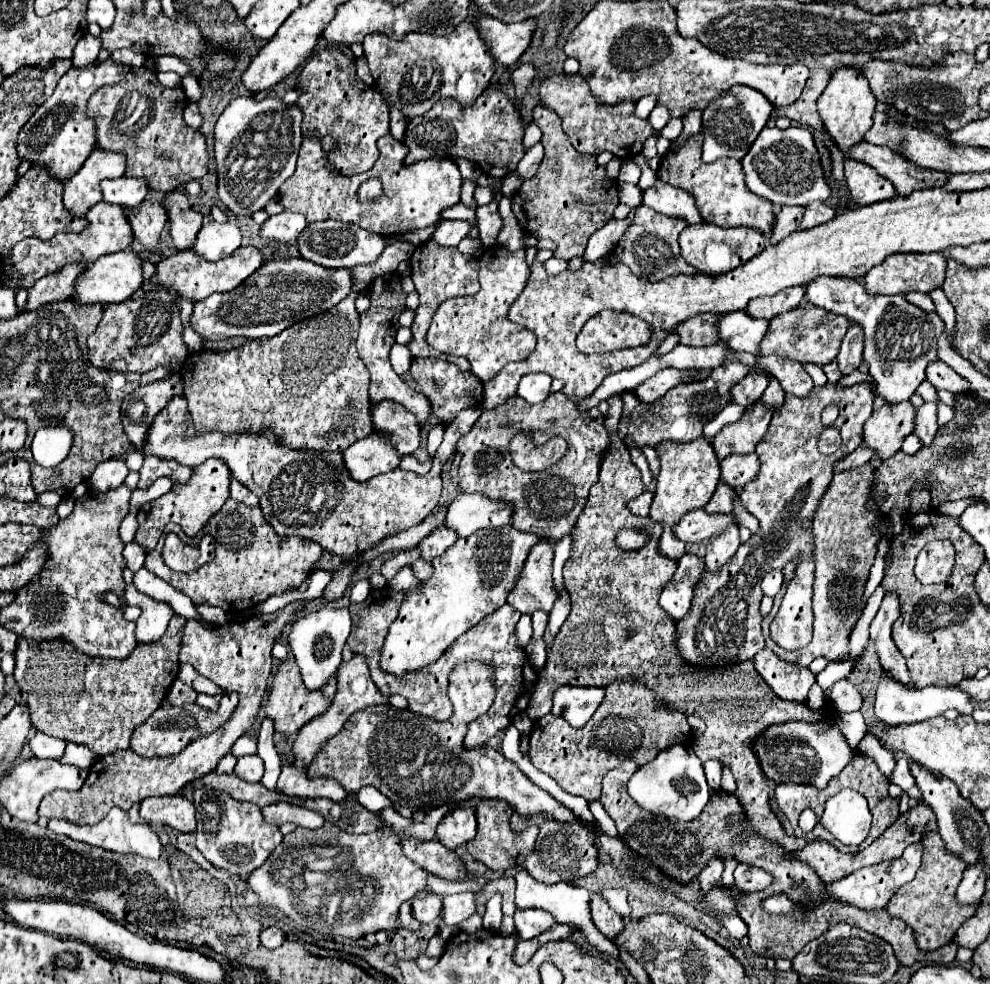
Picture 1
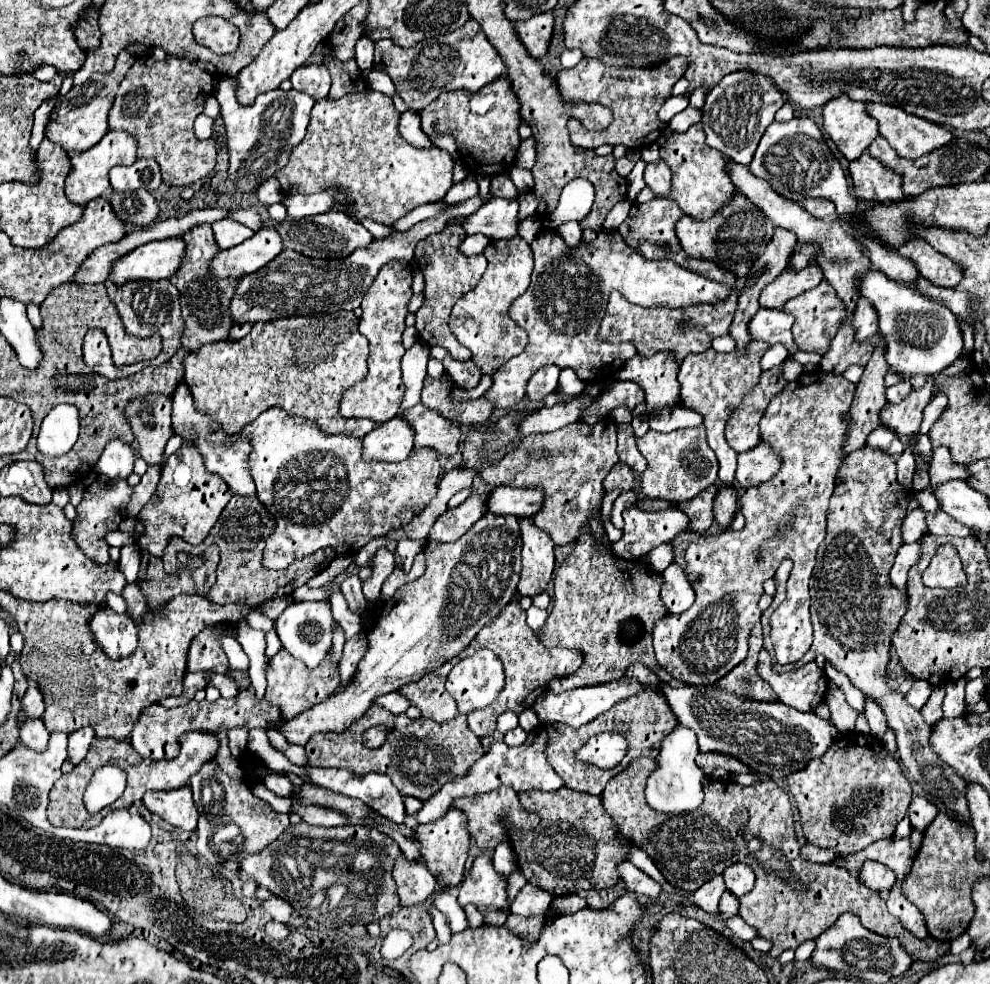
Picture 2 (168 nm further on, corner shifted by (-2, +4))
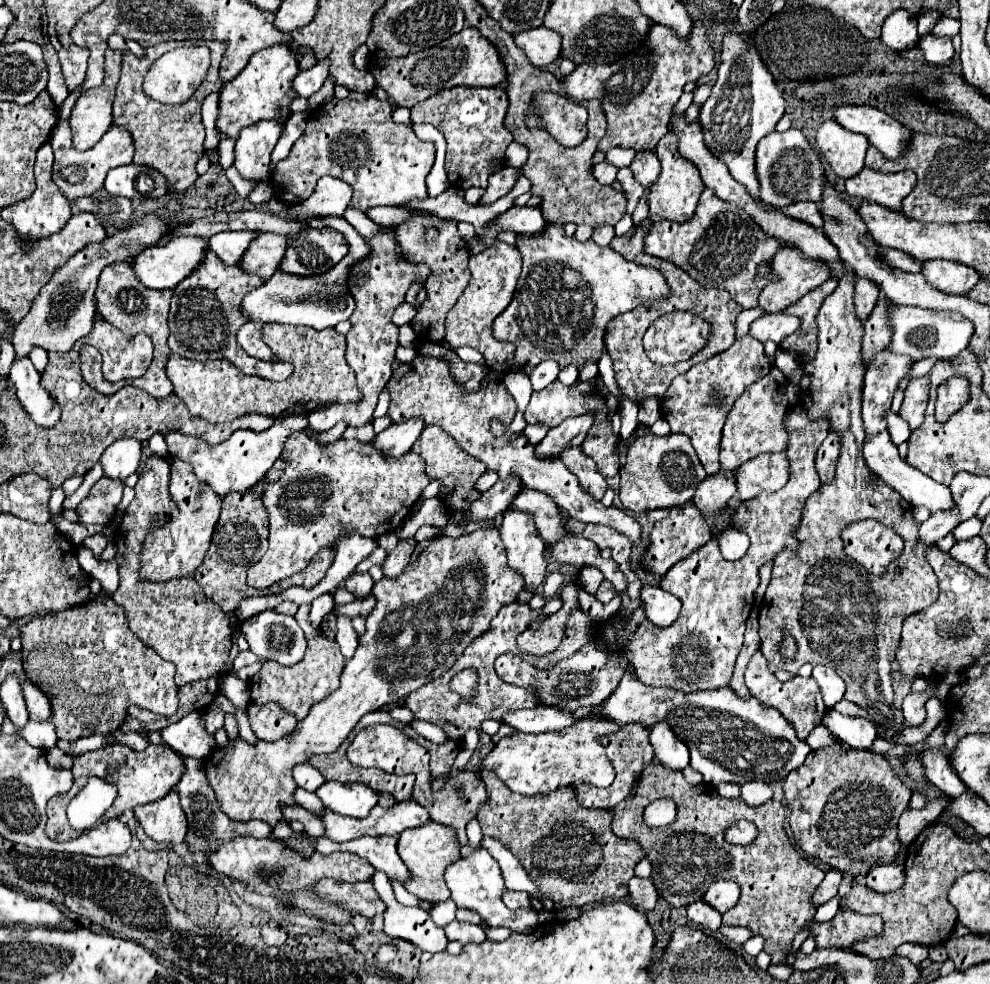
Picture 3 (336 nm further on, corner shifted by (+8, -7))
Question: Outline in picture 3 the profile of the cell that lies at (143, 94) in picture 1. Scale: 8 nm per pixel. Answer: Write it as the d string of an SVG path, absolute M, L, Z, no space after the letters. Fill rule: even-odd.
M184 40L149 46L145 50L143 58L137 58L131 52L123 54L121 80L117 84L117 96L115 96L115 102L113 102L113 116L115 116L113 124L115 126L123 126L133 134L133 140L135 140L135 164L143 164L143 166L159 170L169 180L169 184L173 186L173 192L183 192L185 188L189 188L197 180L195 164L205 154L205 150L203 150L205 126L201 122L201 104L203 104L205 96L209 96L211 92L219 92L221 86L223 86L223 82L221 82L221 78L217 74L219 62L223 58L223 52L225 52L225 44L221 44L221 42L213 42L213 40ZM186 42L203 42L209 48L211 54L209 74L207 74L205 82L201 84L201 88L197 90L197 94L193 96L193 100L189 100L187 104L169 106L169 104L161 104L161 102L155 102L151 98L147 98L143 88L141 88L145 72L151 68L151 64L159 56L163 56L165 52L169 52L169 50L173 50L177 46L185 47Z

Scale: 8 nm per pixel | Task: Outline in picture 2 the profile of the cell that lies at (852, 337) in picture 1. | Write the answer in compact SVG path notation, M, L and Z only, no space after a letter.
M859 299L853 319L851 319L851 327L855 329L855 341L869 341L875 333L877 333L877 317L873 307L869 305L869 301Z

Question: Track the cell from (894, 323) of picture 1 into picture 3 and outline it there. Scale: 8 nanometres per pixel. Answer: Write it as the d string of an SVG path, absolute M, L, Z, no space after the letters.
M891 306L889 320L893 324L891 350L897 354L907 354L915 362L925 356L937 356L939 360L953 358L969 346L973 336L971 320L953 312L937 312L927 308L909 308L909 306Z

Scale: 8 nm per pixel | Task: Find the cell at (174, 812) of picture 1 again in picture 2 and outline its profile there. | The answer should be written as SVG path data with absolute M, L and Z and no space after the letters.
M185 785L175 791L147 791L143 795L143 805L159 815L163 821L185 829L193 831L197 827L197 807L191 799L191 787Z

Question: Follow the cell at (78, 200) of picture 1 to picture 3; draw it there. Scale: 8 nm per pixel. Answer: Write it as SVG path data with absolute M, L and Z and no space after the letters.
M59 122L53 130L51 146L53 146L53 154L55 154L53 182L61 188L61 192L65 194L67 200L77 200L81 196L93 194L95 190L99 190L103 186L103 180L111 168L131 164L131 160L133 160L133 136L127 128L117 128L117 126L111 126L103 134L99 144L95 144L89 150L79 152L79 150L71 148L71 134L67 134L67 122Z

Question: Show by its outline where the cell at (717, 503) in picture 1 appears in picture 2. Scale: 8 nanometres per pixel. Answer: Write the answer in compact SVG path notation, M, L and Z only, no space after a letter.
M711 485L709 489L705 489L697 497L693 497L691 501L687 501L683 505L677 505L685 513L689 513L689 517L691 517L691 531L703 533L703 531L707 531L711 527L711 523L713 523L713 503L715 503L715 493L717 491L719 491L717 485Z

